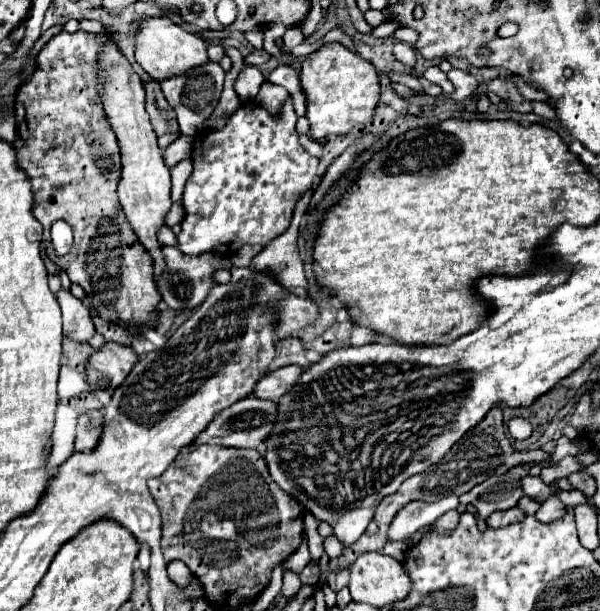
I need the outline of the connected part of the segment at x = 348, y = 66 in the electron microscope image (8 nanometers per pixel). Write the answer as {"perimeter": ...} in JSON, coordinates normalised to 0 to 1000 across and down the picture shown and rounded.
{"perimeter":[[[550,69],[513,88],[503,101],[500,134],[513,160],[510,193],[517,196],[517,223],[523,229],[537,229],[550,219],[580,219],[590,206],[620,200],[633,164],[630,118],[613,98],[573,72]]]}

